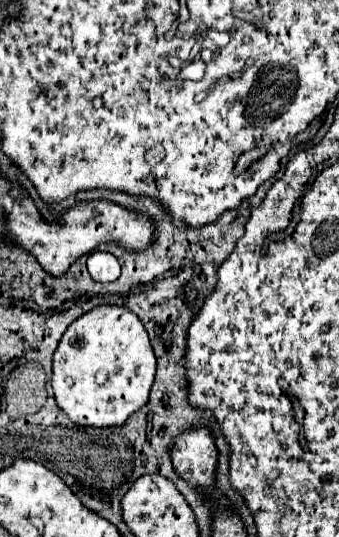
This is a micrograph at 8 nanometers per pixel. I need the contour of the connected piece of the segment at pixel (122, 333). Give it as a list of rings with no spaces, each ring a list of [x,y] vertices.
[[[99,306],[79,316],[63,334],[53,358],[53,392],[59,408],[79,426],[121,426],[133,412],[147,404],[155,378],[155,354],[139,318],[121,306]]]

